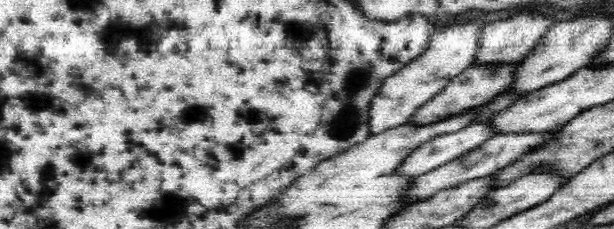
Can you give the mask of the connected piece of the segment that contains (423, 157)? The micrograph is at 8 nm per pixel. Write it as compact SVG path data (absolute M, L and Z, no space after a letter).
M490 122L472 124L450 134L436 136L416 148L396 170L396 175L416 177L434 170L464 156L470 150L482 146L486 140L490 140L496 133L492 131Z

